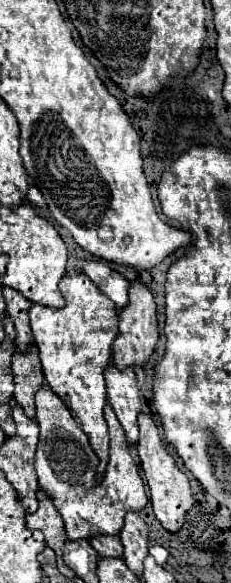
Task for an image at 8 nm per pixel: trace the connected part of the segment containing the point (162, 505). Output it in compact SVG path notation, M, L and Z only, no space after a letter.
M140 414L140 422L138 422L138 424L140 424L140 440L136 442L136 446L138 446L138 456L140 456L140 464L142 464L142 470L144 470L146 484L148 484L148 488L150 488L150 502L152 502L154 514L156 514L156 518L160 520L160 524L162 524L166 530L178 532L180 526L182 526L184 514L186 514L186 512L192 508L192 504L194 504L188 478L186 478L186 474L178 468L176 458L168 452L168 448L166 448L164 442L160 440L160 430L158 430L158 426L154 424L154 420L152 420L150 416Z

